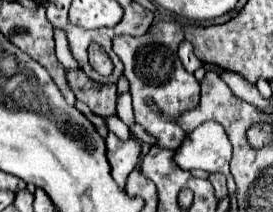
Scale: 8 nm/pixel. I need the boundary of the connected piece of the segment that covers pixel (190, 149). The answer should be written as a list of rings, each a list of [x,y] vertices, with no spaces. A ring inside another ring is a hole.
[[[210,120],[198,126],[184,144],[176,150],[174,160],[182,170],[206,170],[206,172],[220,172],[226,174],[228,196],[235,193],[236,184],[230,172],[230,158],[232,146],[228,134],[222,124]]]

